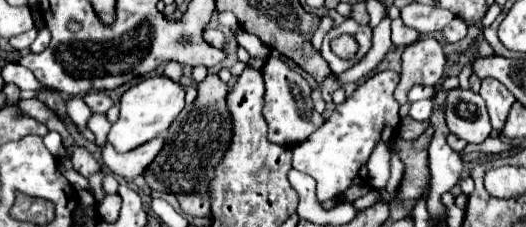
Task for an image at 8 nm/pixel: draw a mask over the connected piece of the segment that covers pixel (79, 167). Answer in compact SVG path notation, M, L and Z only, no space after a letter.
M72 143L72 147L66 147L66 149L70 151L70 161L72 161L72 167L74 167L80 175L90 177L92 173L100 171L98 161L90 155L90 151L88 151L88 149L80 147L78 143Z

